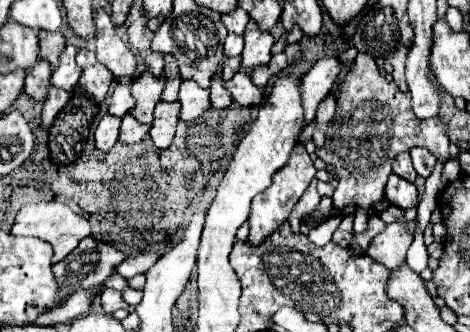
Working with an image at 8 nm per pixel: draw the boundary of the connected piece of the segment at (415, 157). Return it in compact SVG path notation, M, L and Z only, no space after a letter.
M412 148L412 150L410 150L410 156L412 156L412 162L414 162L414 170L416 170L422 178L428 178L430 172L434 170L436 158L434 158L426 148Z

